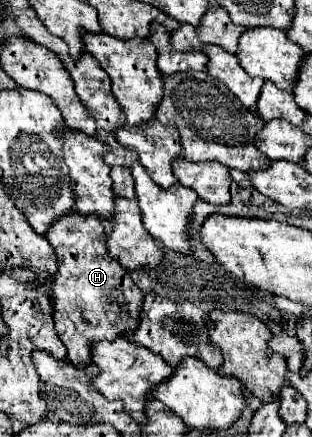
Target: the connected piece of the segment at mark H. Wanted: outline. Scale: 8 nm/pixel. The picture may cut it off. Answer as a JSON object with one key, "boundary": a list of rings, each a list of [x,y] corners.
{"boundary":[[[76,211],[66,213],[52,221],[46,239],[58,257],[58,271],[48,277],[56,331],[68,349],[70,361],[74,361],[74,365],[84,365],[90,361],[92,341],[116,339],[116,335],[124,335],[136,327],[144,295],[118,259],[108,255],[106,233],[96,215],[80,215]]]}

